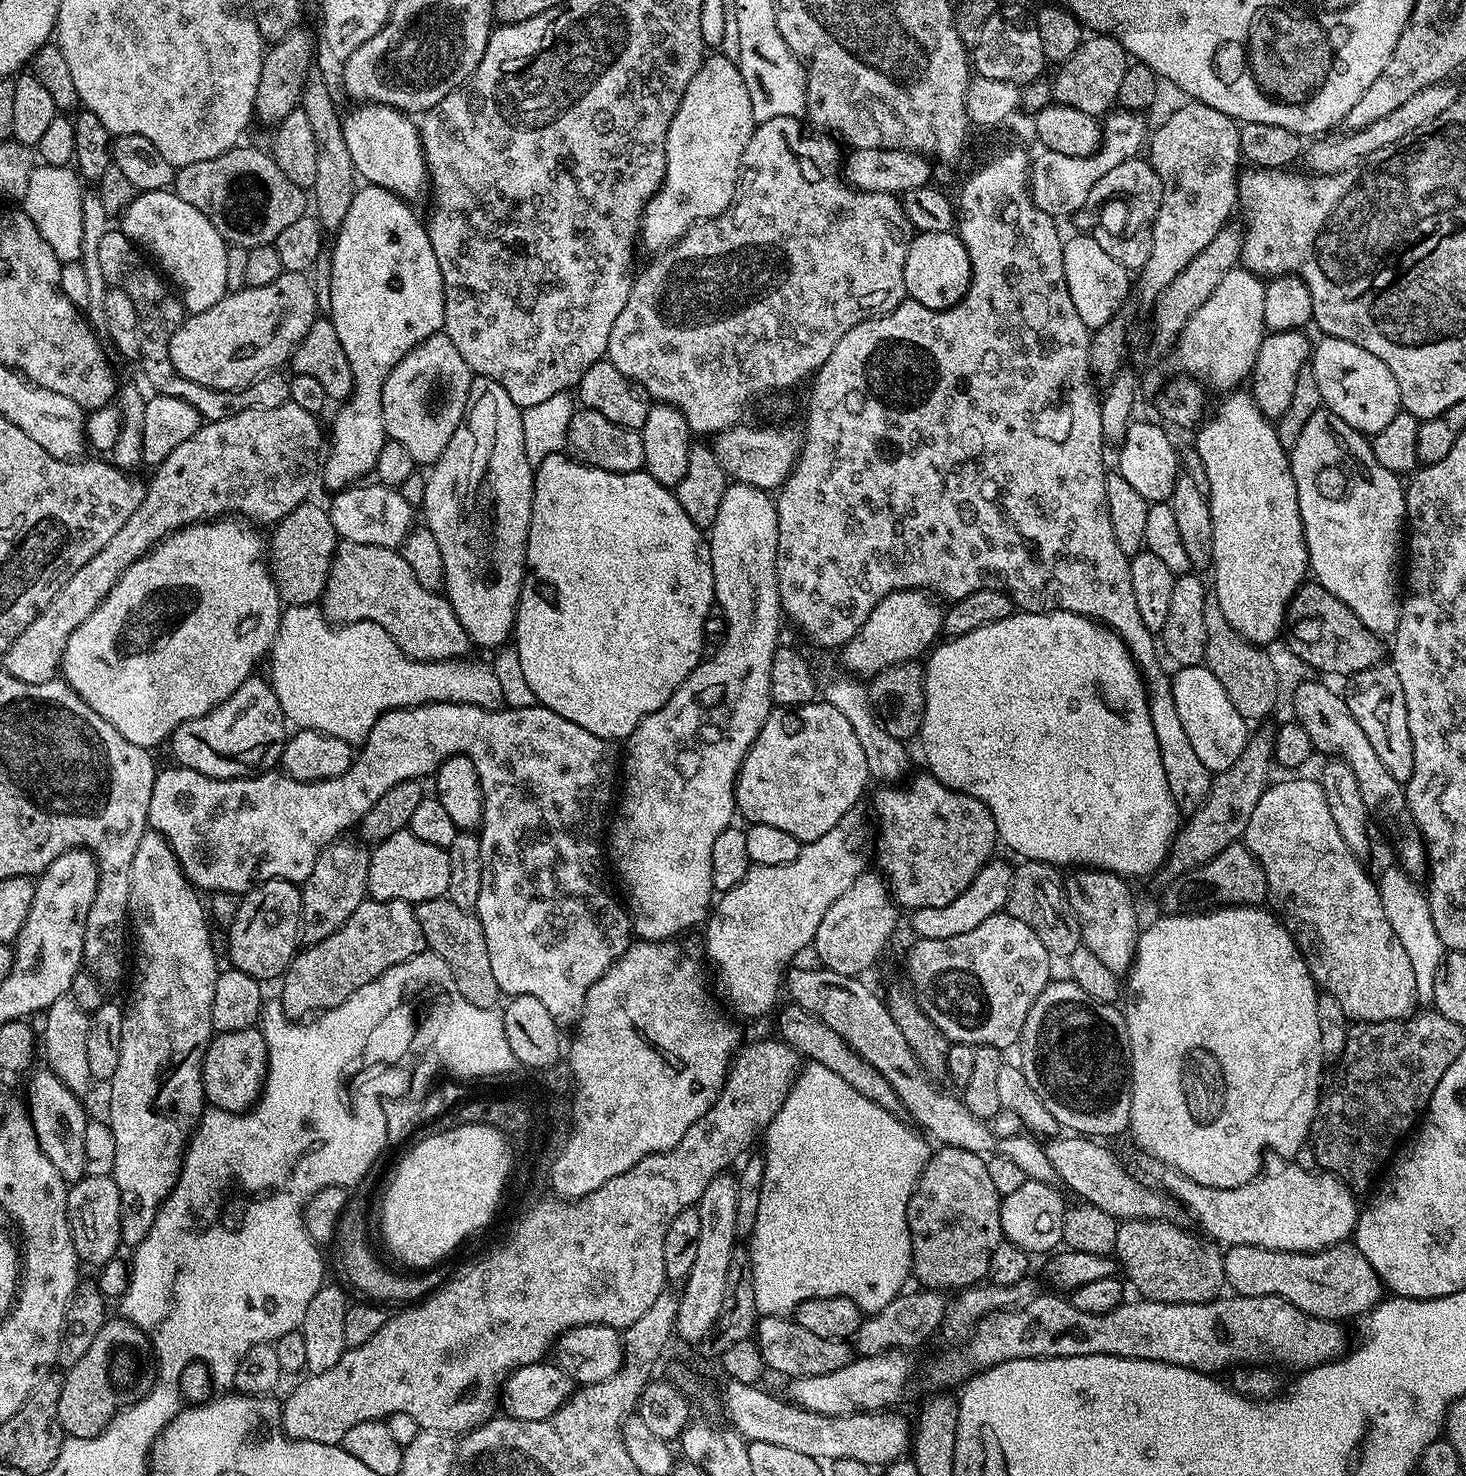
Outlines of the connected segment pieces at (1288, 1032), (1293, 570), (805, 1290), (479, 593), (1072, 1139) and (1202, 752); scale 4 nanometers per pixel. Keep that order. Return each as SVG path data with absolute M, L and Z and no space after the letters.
M1245 906L1242 908L1217 907L1215 910L1201 911L1201 916L1184 916L1188 914L1164 914L1161 920L1156 920L1152 925L1145 927L1140 934L1140 941L1136 943L1136 961L1132 963L1126 976L1126 995L1122 1000L1124 1014L1124 1030L1126 1033L1126 1047L1130 1057L1130 1079L1132 1081L1132 1101L1130 1102L1130 1136L1136 1139L1136 1144L1148 1156L1161 1160L1166 1167L1172 1168L1173 1173L1185 1176L1195 1184L1210 1186L1211 1188L1237 1188L1246 1182L1250 1182L1260 1175L1260 1155L1269 1148L1280 1156L1292 1156L1301 1147L1305 1147L1308 1139L1308 1131L1312 1125L1312 1119L1316 1113L1316 1107L1322 1095L1322 1083L1320 1084L1320 1071L1326 1067L1324 1055L1320 1052L1320 1039L1318 1038L1318 1002L1316 1001L1318 989L1310 970L1306 966L1304 956L1296 949L1296 943L1292 941L1292 935L1284 929L1283 924L1271 911L1260 906Z
M1244 390L1229 391L1216 413L1195 429L1194 449L1210 482L1207 499L1214 526L1210 572L1216 575L1218 606L1242 638L1269 646L1281 639L1288 601L1309 575L1308 547L1289 453L1278 442L1275 423L1258 410L1251 394L1240 391Z
M805 1063L797 1075L796 1083L788 1091L788 1097L782 1102L778 1114L769 1122L763 1133L764 1177L758 1198L758 1214L750 1237L753 1300L751 1303L760 1316L779 1316L787 1313L787 1308L788 1311L795 1309L797 1304L806 1302L810 1298L826 1298L827 1296L844 1296L855 1302L861 1313L871 1314L882 1310L882 1306L886 1306L895 1296L899 1296L905 1291L904 1279L909 1279L912 1270L908 1203L912 1197L912 1191L916 1188L920 1171L924 1169L928 1161L929 1141L919 1131L909 1127L903 1119L900 1121L898 1117L892 1116L896 1114L893 1114L889 1109L878 1106L870 1098L860 1100L862 1094L856 1096L856 1093L858 1090L854 1090L854 1086L850 1086L850 1082L840 1084L840 1078L838 1078L838 1074L834 1074L834 1070L826 1070L826 1066L821 1064Z
M476 376L470 398L454 438L427 473L426 498L422 505L423 523L438 538L444 571L443 595L454 610L462 630L473 645L495 650L509 643L516 627L516 607L524 585L524 563L532 517L532 478L534 466L526 458L522 442L522 409L498 382Z
M1061 1134L1043 1145L1055 1179L1085 1204L1093 1204L1117 1222L1158 1220L1165 1215L1164 1200L1152 1188L1139 1184L1106 1149L1103 1143L1079 1134Z
M1184 666L1177 676L1171 677L1174 702L1178 706L1178 714L1182 718L1182 730L1186 730L1186 738L1194 745L1198 758L1215 774L1232 768L1234 762L1248 745L1249 725L1241 714L1235 710L1226 691L1219 684L1211 670L1205 666Z

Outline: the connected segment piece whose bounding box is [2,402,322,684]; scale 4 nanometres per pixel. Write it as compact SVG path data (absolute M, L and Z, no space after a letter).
M289 402L282 406L274 406L274 410L251 408L250 410L242 410L230 418L201 423L199 430L190 438L186 438L186 442L182 442L182 446L178 446L174 450L174 454L170 454L170 458L166 458L161 464L155 465L153 472L156 473L153 474L152 481L147 481L144 497L138 510L134 510L134 514L130 514L130 518L126 518L126 526L122 526L122 530L118 530L118 534L114 534L114 538L110 538L110 542L106 542L106 546L102 550L98 550L98 554L94 554L94 558L90 558L90 562L86 562L86 566L82 566L82 570L78 570L78 574L74 574L74 578L70 578L70 582L66 582L66 586L62 586L62 590L58 590L58 594L54 594L54 602L50 602L50 606L46 606L46 610L42 610L42 614L38 614L38 618L34 618L34 622L30 622L30 626L26 626L26 630L22 630L22 634L18 634L18 638L14 638L14 642L2 653L2 667L14 678L31 684L45 684L48 680L57 679L62 668L66 642L70 642L70 636L74 634L74 630L78 630L78 626L82 626L82 622L86 622L86 618L90 618L90 614L94 614L94 610L104 601L106 594L110 594L110 590L118 582L120 575L134 562L138 562L138 558L142 558L156 544L160 543L168 533L176 532L186 524L207 522L227 517L229 514L235 514L237 517L255 522L260 526L265 526L264 524L272 526L277 520L286 518L286 514L290 514L290 510L294 510L311 497L308 495L312 492L312 483L315 480L317 483L318 480L318 469L322 464L322 448L320 452L320 424L316 420L319 420L317 413L302 410L302 406L294 406Z

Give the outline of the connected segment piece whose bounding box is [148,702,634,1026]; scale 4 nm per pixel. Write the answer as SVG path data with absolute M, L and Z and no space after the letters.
M438 702L437 704L420 704L416 708L395 708L392 712L383 712L378 718L378 722L374 722L374 726L370 730L367 740L362 745L362 751L364 753L357 755L353 759L350 770L346 770L346 774L342 774L338 778L330 778L329 780L315 780L314 782L302 782L298 778L290 778L283 770L269 770L262 772L254 776L246 776L243 780L219 780L218 778L210 778L206 774L198 774L198 770L190 770L189 768L181 768L179 766L171 766L172 768L161 767L156 774L156 781L154 782L154 790L150 794L150 810L148 811L148 827L153 832L160 833L168 840L168 845L174 850L174 854L180 860L180 868L184 872L185 878L189 880L193 888L199 890L204 894L213 893L235 893L243 894L249 892L251 888L256 887L258 882L265 880L288 880L291 884L299 885L308 875L310 870L314 870L314 862L318 862L320 857L320 851L328 847L333 843L347 828L355 829L359 825L360 819L363 818L368 811L374 806L374 802L378 802L378 798L382 798L382 794L386 794L386 790L390 790L398 782L403 780L410 780L413 778L425 778L424 776L431 777L439 768L440 763L446 758L451 756L468 756L470 762L474 762L474 770L478 770L478 778L480 779L480 785L483 792L483 810L482 818L480 819L481 825L478 829L478 835L480 838L480 849L482 850L482 890L478 890L478 902L474 909L477 918L482 922L482 934L486 934L486 954L490 954L490 967L494 970L494 979L498 982L501 993L505 997L511 998L514 996L529 996L530 998L538 998L538 1002L542 1002L542 1006L546 1006L546 1010L550 1010L550 1018L554 1018L554 1022L557 1026L569 1026L575 1025L579 1021L580 1015L584 1013L584 1003L586 1002L586 994L590 990L590 986L594 986L594 982L598 982L598 978L602 978L602 974L606 974L606 970L611 964L618 959L628 948L628 945L633 943L634 933L632 931L632 921L630 919L630 912L627 907L624 908L618 901L612 897L612 892L608 889L608 884L604 881L604 864L606 868L606 860L602 855L602 845L606 840L606 824L604 828L604 815L608 812L608 803L612 800L612 787L617 787L618 784L618 752L616 752L611 743L602 738L598 738L598 734L590 734L590 730L582 730L582 726L576 725L575 722L570 722L570 718L562 718L562 714L554 714L554 710L549 708L535 707L535 708L510 708L507 706L501 707L499 710L493 710L491 708L479 708L473 704L451 704L450 702Z

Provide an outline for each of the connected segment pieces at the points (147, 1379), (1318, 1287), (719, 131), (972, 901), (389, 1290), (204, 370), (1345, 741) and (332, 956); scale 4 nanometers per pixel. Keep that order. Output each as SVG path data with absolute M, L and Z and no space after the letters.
M105 1319L102 1330L98 1330L90 1350L86 1350L86 1354L82 1354L82 1358L78 1358L78 1362L62 1376L64 1385L62 1398L58 1398L58 1422L65 1437L73 1440L93 1440L95 1436L102 1434L106 1425L120 1413L121 1408L135 1404L152 1387L154 1360L150 1355L148 1337L127 1323L112 1319Z
M1348 1242L1323 1248L1321 1252L1275 1252L1249 1244L1234 1244L1224 1252L1224 1282L1235 1295L1277 1296L1314 1318L1337 1322L1348 1322L1351 1316L1363 1317L1380 1303L1386 1292L1370 1262Z
M721 54L709 55L698 70L698 74L694 74L694 78L690 78L690 86L686 86L686 94L682 94L682 102L670 122L670 130L666 134L666 174L664 175L664 181L660 184L660 189L648 199L648 205L644 208L644 213L640 219L638 240L641 245L645 244L652 251L652 254L666 252L697 224L703 224L706 220L713 220L715 216L721 216L727 208L732 207L736 199L738 181L742 171L740 166L742 154L746 150L746 142L750 142L752 133L756 131L756 125L754 110L750 106L750 90L746 90L746 82L740 73L739 63L731 61L730 58L726 58Z
M993 858L978 870L974 882L954 898L954 902L946 902L946 906L930 906L929 908L918 908L911 913L912 928L915 934L922 940L941 940L942 938L955 938L958 934L966 934L974 930L974 926L979 926L981 922L986 922L995 912L1005 911L1012 885L1011 863Z
M350 1202L344 1207L344 1213L340 1216L340 1221L336 1227L336 1235L334 1237L334 1247L331 1249L332 1260L330 1256L330 1268L336 1271L335 1279L341 1285L353 1288L356 1292L361 1292L363 1299L368 1302L375 1302L381 1306L389 1306L388 1304L400 1304L396 1306L412 1306L417 1302L423 1301L425 1297L436 1291L441 1284L444 1283L446 1276L445 1273L436 1271L440 1270L424 1270L419 1274L412 1276L399 1276L396 1272L391 1272L378 1257L372 1253L372 1248L368 1245L368 1220L364 1217L362 1209L356 1205L356 1202Z
M285 271L278 278L274 278L274 282L266 282L266 286L245 286L236 292L228 292L221 300L214 302L210 310L191 313L170 338L168 349L174 370L182 378L190 378L190 382L198 382L220 392L235 392L237 388L253 384L255 380L273 370L283 369L318 318L316 288L308 279L303 272Z
M1304 680L1292 692L1292 712L1295 723L1302 726L1302 730L1306 730L1306 734L1310 734L1310 742L1313 749L1317 753L1325 752L1325 757L1344 760L1346 766L1350 766L1350 770L1354 770L1354 778L1358 778L1358 790L1362 790L1362 798L1366 802L1369 813L1381 816L1384 820L1389 820L1396 827L1396 856L1399 867L1403 869L1406 875L1413 878L1420 878L1428 871L1428 847L1424 845L1424 835L1416 829L1416 823L1412 820L1412 816L1408 813L1408 797L1406 788L1401 781L1394 778L1394 774L1390 774L1390 770L1386 770L1386 766L1382 766L1382 760L1378 758L1378 754L1374 754L1374 746L1370 746L1370 742L1366 739L1366 734L1362 734L1362 726L1358 726L1358 722L1354 722L1354 714L1350 714L1350 706L1345 702L1343 695L1332 688L1327 688L1324 684L1319 684L1316 680Z
M366 898L358 910L346 918L344 925L330 934L330 938L322 938L322 942L297 951L292 965L282 977L284 985L278 993L279 1002L289 1020L303 1021L346 1002L354 990L362 990L366 982L374 982L374 978L386 974L390 966L406 962L406 958L425 951L425 948L422 926L413 905L405 900Z

